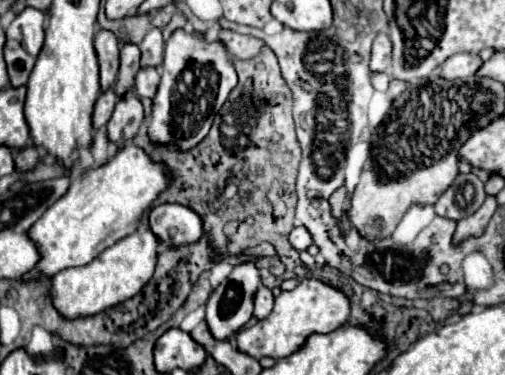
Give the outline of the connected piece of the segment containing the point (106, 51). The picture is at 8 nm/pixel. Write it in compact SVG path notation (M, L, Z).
M98 26L94 44L100 62L100 86L110 88L116 80L118 66L120 66L120 40L114 36L114 32Z

